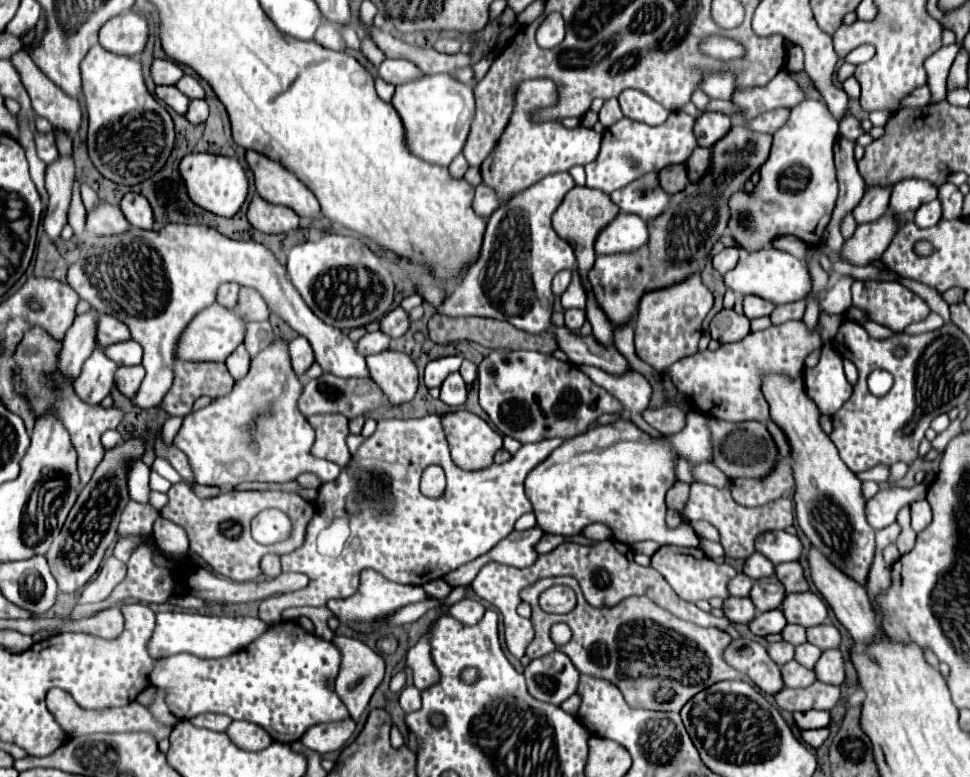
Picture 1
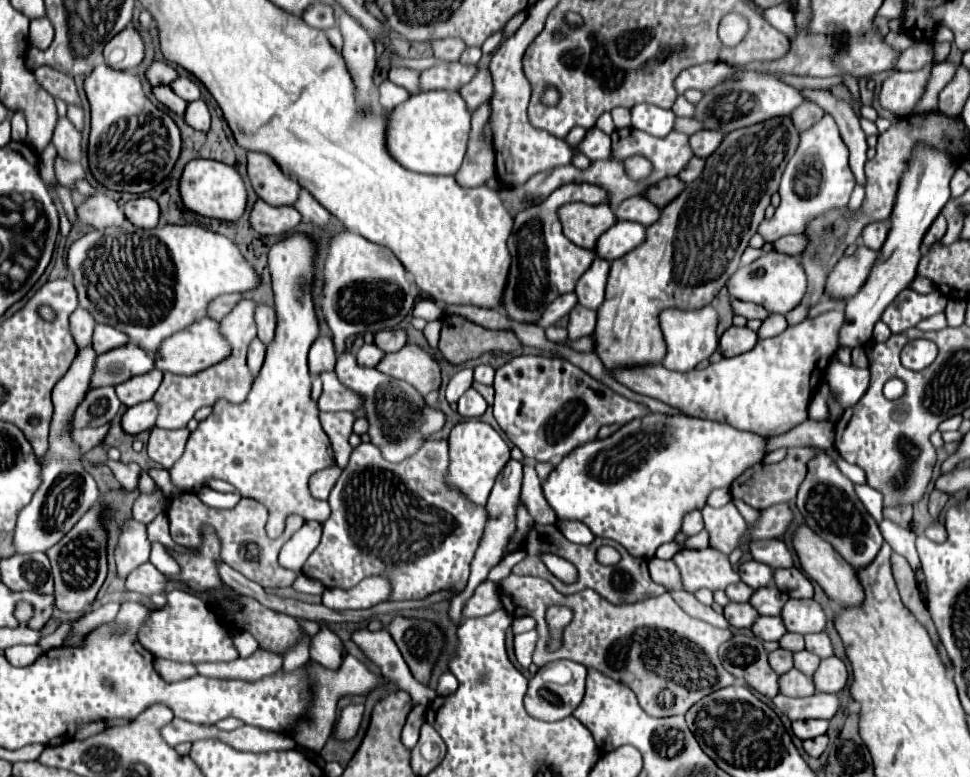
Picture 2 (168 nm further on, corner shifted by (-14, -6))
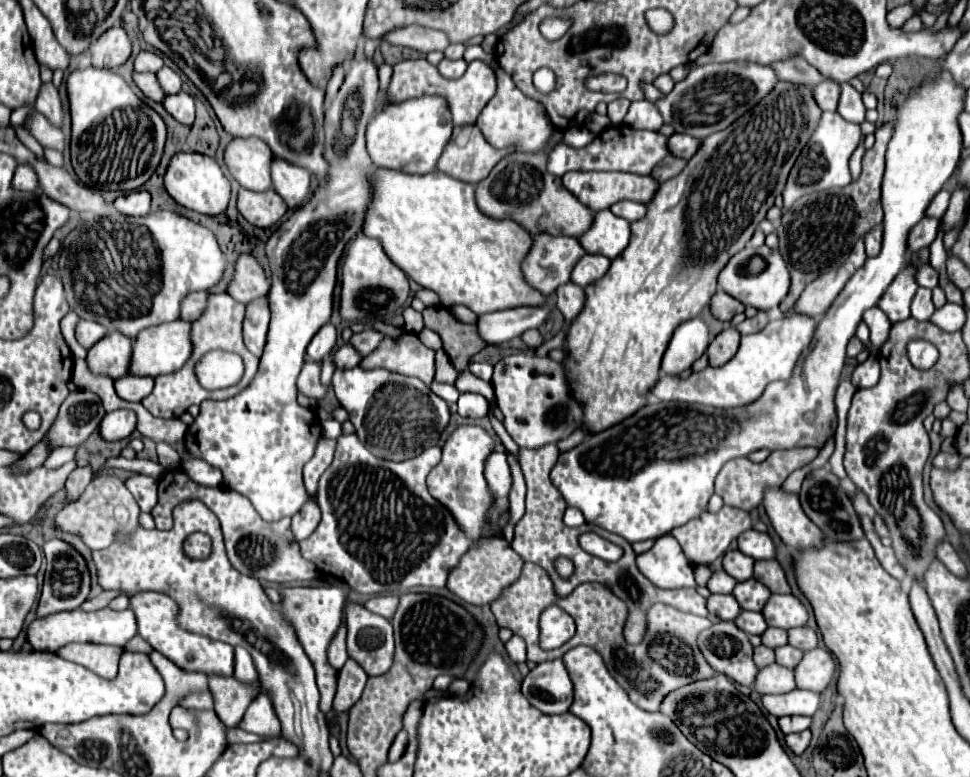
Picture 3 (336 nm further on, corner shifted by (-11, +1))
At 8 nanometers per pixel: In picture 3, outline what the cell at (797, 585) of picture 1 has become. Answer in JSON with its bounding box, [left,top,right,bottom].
[754,560,790,594]

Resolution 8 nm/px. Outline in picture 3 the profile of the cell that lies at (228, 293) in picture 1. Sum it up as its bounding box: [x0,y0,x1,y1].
[180,292,208,322]

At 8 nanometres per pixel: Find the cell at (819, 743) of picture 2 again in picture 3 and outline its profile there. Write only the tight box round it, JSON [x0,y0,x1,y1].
[786,730,810,754]

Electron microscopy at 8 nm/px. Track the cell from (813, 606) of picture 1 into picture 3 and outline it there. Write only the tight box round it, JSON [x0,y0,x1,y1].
[762,594,808,628]

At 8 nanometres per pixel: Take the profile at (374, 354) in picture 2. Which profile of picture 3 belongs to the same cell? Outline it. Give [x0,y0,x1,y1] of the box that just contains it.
[334,344,362,370]

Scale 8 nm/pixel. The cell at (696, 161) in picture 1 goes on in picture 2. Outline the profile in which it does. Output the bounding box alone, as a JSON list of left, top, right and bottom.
[679,157,705,183]

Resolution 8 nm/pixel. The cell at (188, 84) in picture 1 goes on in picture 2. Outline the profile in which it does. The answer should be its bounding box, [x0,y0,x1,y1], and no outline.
[171,77,201,101]

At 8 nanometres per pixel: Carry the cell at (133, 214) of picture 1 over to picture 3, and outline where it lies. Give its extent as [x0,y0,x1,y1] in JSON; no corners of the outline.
[114,190,150,216]

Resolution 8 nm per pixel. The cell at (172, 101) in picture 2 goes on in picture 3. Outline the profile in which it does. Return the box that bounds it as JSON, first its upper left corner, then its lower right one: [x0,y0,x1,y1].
[132,72,166,102]

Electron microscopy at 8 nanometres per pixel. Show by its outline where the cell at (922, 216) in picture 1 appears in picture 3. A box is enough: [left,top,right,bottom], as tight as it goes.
[908,218,938,252]

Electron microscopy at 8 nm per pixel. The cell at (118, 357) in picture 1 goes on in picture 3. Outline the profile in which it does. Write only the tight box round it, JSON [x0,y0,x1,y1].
[88,332,132,378]

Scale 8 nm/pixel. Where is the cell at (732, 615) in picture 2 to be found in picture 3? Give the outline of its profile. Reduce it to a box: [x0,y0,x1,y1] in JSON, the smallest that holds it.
[706,594,740,620]

